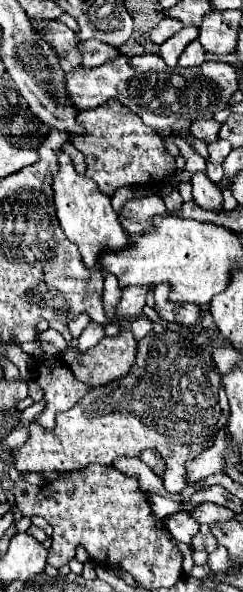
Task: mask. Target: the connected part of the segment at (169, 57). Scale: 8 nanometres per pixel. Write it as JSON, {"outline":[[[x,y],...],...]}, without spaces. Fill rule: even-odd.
{"outline":[[[185,25],[179,33],[175,33],[171,39],[167,39],[161,47],[159,47],[159,57],[163,57],[163,61],[173,69],[177,65],[177,59],[179,55],[183,53],[183,49],[193,41],[197,39],[199,35],[199,29],[195,25]]]}

